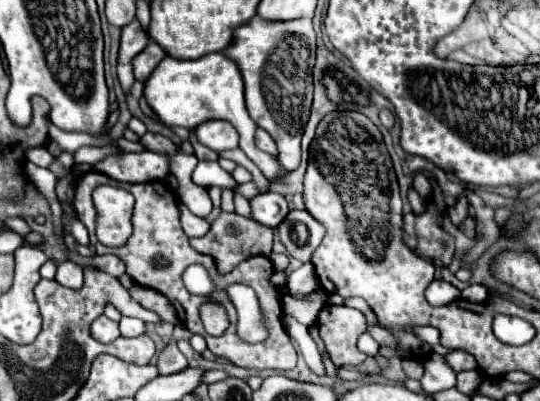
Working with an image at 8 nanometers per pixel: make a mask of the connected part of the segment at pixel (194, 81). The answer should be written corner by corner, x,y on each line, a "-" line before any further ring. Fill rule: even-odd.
209,53
201,59
175,59
167,55
145,81
145,97
151,109
165,125
195,129
197,125
211,119
229,121
241,135
241,149
261,169
269,185
283,181
279,161
273,155
267,155
255,147
257,125
253,123
245,109
243,79
237,63
229,59
225,53

